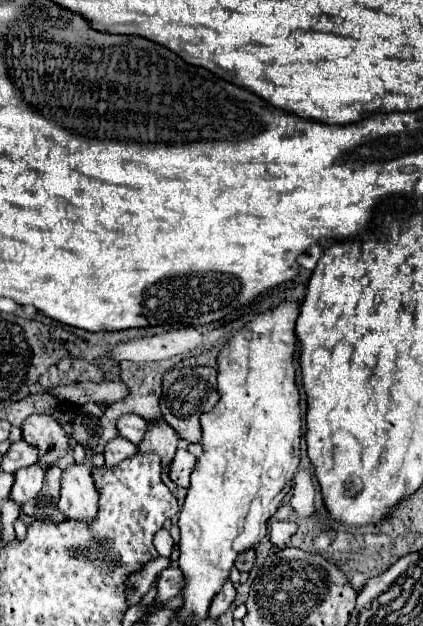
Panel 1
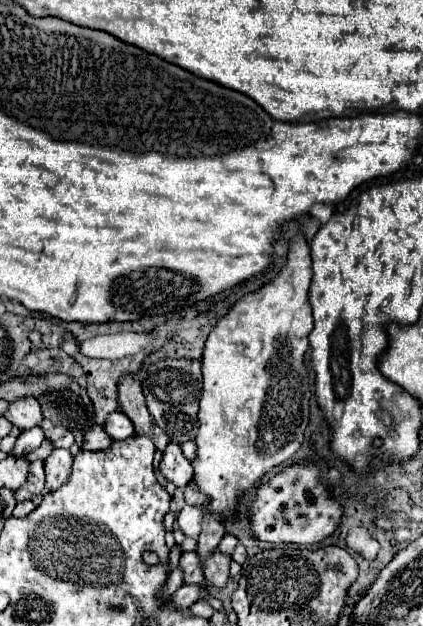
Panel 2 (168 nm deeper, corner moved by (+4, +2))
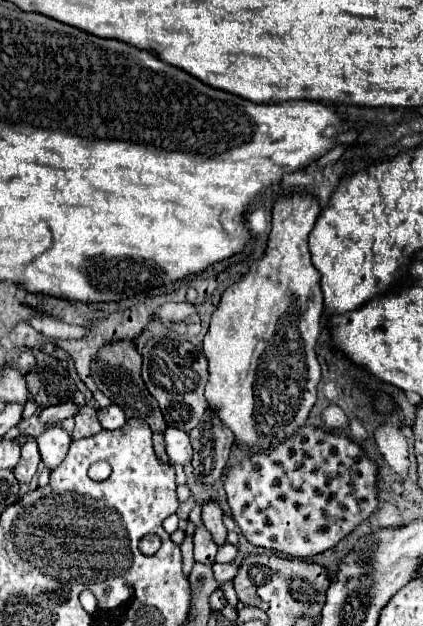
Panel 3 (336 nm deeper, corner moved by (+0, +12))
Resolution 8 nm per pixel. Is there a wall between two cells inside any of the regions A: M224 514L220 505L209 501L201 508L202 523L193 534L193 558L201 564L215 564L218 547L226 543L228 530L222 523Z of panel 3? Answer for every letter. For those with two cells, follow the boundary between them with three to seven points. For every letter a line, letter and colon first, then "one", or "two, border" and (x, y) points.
A: two, border (202, 523), (210, 533), (213, 541), (219, 546)

